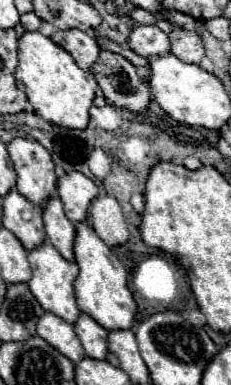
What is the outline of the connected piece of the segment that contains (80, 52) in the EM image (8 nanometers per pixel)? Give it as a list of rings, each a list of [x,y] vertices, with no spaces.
[[[58,30],[56,34],[50,36],[58,46],[62,46],[66,52],[72,54],[76,64],[84,70],[90,70],[92,64],[96,64],[100,48],[94,36],[82,32],[82,30]]]

